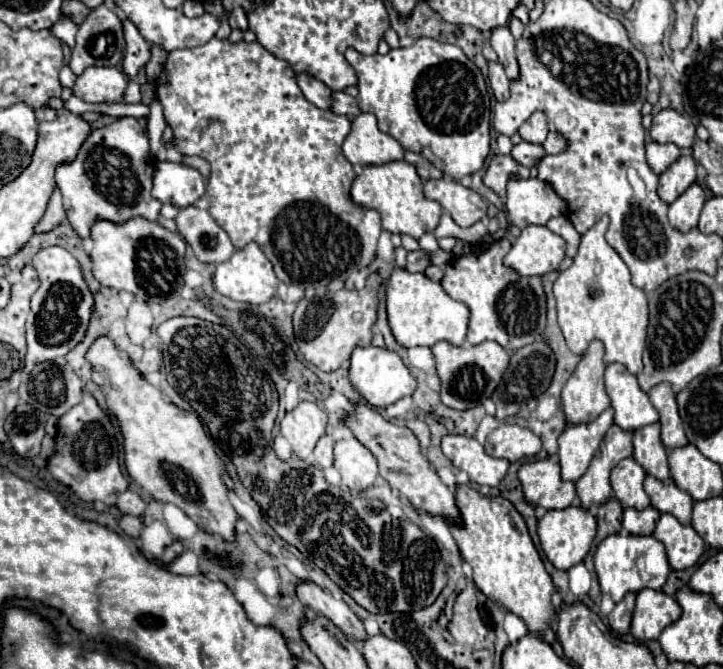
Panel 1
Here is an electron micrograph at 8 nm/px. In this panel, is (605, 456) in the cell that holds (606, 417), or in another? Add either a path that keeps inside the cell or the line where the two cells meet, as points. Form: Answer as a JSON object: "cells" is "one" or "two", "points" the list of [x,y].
{"cells":"two","points":[[575,482],[581,479],[582,475],[588,470],[602,439],[607,435],[608,429],[613,424]]}

